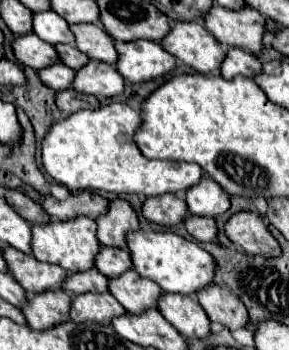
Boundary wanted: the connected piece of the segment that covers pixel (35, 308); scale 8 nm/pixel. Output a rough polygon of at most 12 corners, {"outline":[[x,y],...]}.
{"outline":[[61,289],[29,295],[21,311],[31,329],[69,319],[71,297]]}

